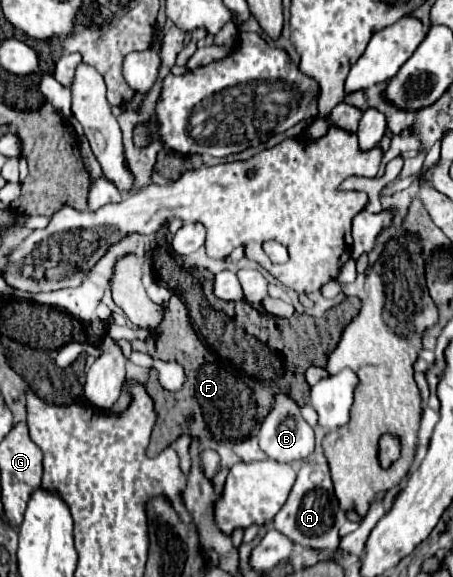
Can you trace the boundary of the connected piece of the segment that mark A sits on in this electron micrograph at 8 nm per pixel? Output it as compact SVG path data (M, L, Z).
M302 463L288 501L282 505L282 509L274 517L274 529L286 535L296 545L334 551L340 543L338 529L344 521L346 521L346 515L338 507L328 463Z

